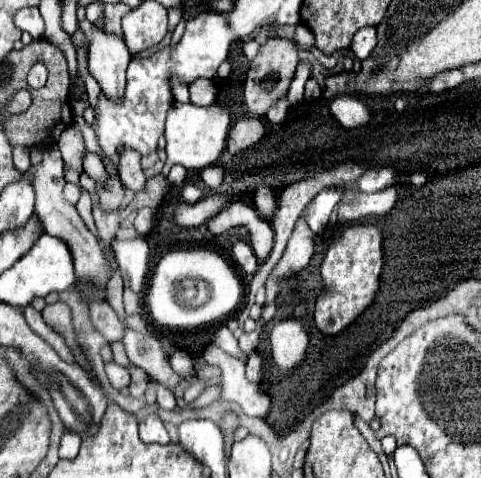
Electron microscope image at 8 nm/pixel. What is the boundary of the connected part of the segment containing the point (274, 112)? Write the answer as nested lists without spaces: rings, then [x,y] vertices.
[[[285,94],[279,102],[275,102],[269,108],[269,112],[267,112],[269,122],[283,122],[285,120],[285,114],[287,114],[287,108],[289,108],[289,104],[287,104],[287,94]]]

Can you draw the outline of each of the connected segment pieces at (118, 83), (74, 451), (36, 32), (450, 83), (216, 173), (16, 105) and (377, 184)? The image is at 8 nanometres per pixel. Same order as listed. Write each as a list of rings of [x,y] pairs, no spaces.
[[[83,18],[79,20],[79,28],[89,38],[89,72],[99,82],[103,94],[119,102],[125,92],[125,70],[131,62],[131,54],[123,40],[105,30],[95,30],[93,24]]]
[[[63,434],[61,444],[59,444],[59,456],[63,460],[73,460],[79,454],[79,444],[81,444],[81,436],[77,436],[77,434]]]
[[[25,6],[25,8],[17,10],[15,26],[23,32],[29,32],[35,40],[43,38],[43,32],[45,32],[45,22],[41,18],[39,8],[35,8],[35,6]]]
[[[447,70],[447,72],[437,74],[431,80],[431,90],[433,92],[445,92],[445,90],[457,88],[459,84],[463,84],[463,72],[461,70]]]
[[[213,165],[209,166],[209,168],[205,168],[203,172],[201,172],[201,178],[203,178],[203,182],[209,186],[209,188],[217,188],[219,184],[223,183],[225,177],[225,170],[223,166]]]
[[[19,90],[19,92],[13,96],[13,100],[11,100],[7,112],[17,114],[17,112],[21,112],[21,110],[27,110],[29,104],[31,104],[31,96],[29,96],[29,92],[27,92],[27,90]]]
[[[369,168],[363,172],[359,178],[359,188],[361,192],[379,192],[387,186],[391,186],[395,180],[395,172],[391,168]]]

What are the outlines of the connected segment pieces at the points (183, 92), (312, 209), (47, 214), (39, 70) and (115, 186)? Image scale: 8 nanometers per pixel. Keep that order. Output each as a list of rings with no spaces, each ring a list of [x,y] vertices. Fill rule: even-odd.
[[[171,78],[171,92],[173,92],[173,96],[175,96],[175,100],[179,100],[179,102],[189,102],[189,86],[183,82],[183,80],[179,80],[179,78]]]
[[[327,188],[321,194],[317,194],[317,198],[305,210],[305,214],[303,214],[305,222],[315,234],[321,234],[325,230],[329,216],[341,198],[341,192],[343,192],[341,188]]]
[[[49,146],[49,148],[43,148],[43,162],[39,166],[29,166],[29,174],[33,174],[33,188],[35,188],[35,194],[37,194],[37,200],[35,200],[35,212],[39,214],[43,226],[45,226],[45,232],[51,234],[51,236],[57,236],[57,238],[63,238],[71,250],[71,256],[75,258],[75,274],[77,278],[81,280],[91,280],[95,286],[103,286],[107,284],[109,276],[109,268],[107,268],[107,262],[105,262],[105,256],[101,254],[101,248],[99,248],[99,242],[97,238],[87,230],[87,226],[83,224],[77,208],[73,204],[69,204],[65,198],[63,198],[63,186],[65,186],[65,178],[63,178],[63,158],[61,158],[61,152],[57,146]]]
[[[35,64],[33,71],[29,71],[27,82],[31,88],[41,88],[47,82],[47,68],[43,64]]]
[[[109,176],[109,180],[103,184],[103,182],[97,182],[97,194],[99,194],[99,200],[103,204],[105,210],[113,212],[117,210],[117,206],[121,204],[123,200],[123,184],[117,176]]]

